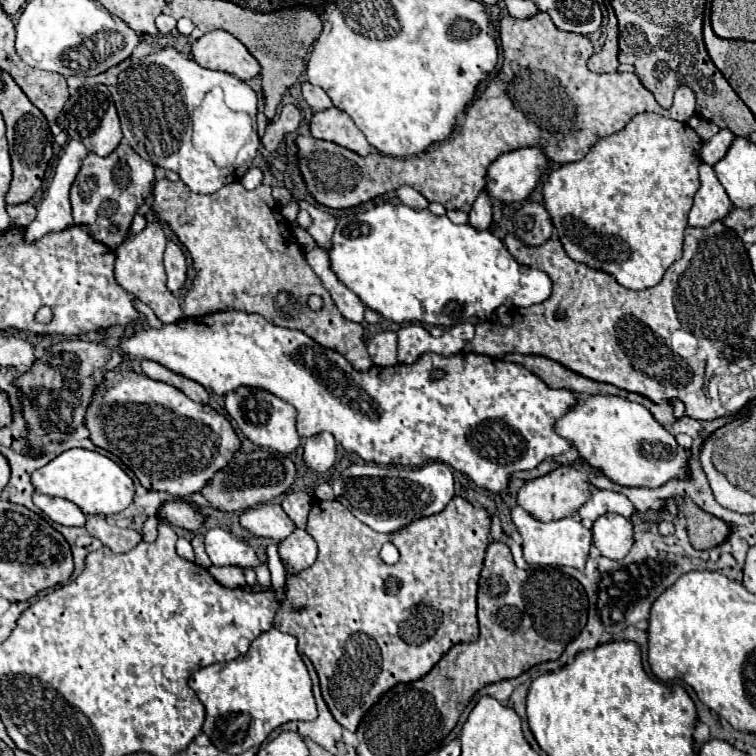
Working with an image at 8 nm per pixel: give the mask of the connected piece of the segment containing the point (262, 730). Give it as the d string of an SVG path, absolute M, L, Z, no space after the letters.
M279 630L261 634L245 656L197 670L189 678L189 686L197 692L207 710L203 732L219 750L229 754L241 754L259 746L269 732L289 720L317 718L313 684L297 652L297 638Z

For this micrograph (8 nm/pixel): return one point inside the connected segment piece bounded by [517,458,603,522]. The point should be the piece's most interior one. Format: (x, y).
(564, 490)

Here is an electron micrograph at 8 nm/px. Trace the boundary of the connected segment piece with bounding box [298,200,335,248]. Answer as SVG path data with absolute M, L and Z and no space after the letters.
M298 200L299 208L307 210L313 218L313 224L307 228L307 232L315 238L315 242L323 248L331 248L331 236L335 232L335 216L331 216L329 212L313 206L306 200Z

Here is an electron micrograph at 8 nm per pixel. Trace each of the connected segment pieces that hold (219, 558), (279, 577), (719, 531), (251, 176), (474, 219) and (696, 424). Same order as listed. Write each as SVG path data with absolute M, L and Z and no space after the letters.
M213 528L205 532L205 552L215 566L253 568L259 564L253 548L249 548L223 528Z
M271 544L267 548L267 566L271 570L271 582L275 586L275 592L279 596L279 600L283 600L283 584L285 584L285 566L277 554L277 544Z
M685 500L683 504L679 504L679 510L685 514L689 522L689 538L691 538L693 548L707 550L725 540L729 526L723 520L703 512L691 500Z
M251 166L249 172L241 178L241 184L243 184L247 190L257 188L261 182L263 182L263 170L261 170L261 168L255 168L255 166Z
M483 190L475 204L473 210L469 212L469 224L477 230L487 230L491 224L491 196L487 194L487 190Z
M685 414L683 418L679 418L679 420L675 420L675 422L673 422L673 428L671 428L673 434L687 434L687 436L691 436L691 438L699 436L701 430L703 430L703 422L695 420L695 418L687 416L687 414Z

